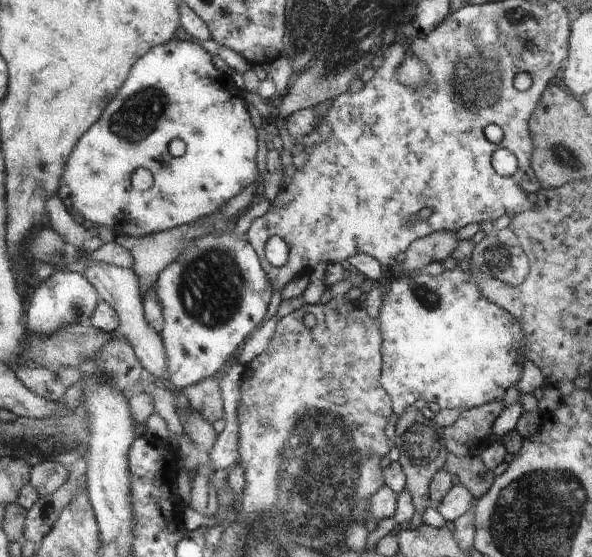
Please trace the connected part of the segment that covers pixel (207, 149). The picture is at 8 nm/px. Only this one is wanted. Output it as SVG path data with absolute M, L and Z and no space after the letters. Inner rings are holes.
M174 40L150 50L150 54L146 54L146 58L142 58L142 62L138 62L138 66L134 66L134 74L130 76L130 82L126 82L126 86L122 88L122 94L118 94L118 98L114 98L114 102L110 104L110 110L106 110L106 114L102 116L100 122L94 125L78 143L77 149L70 157L69 166L62 179L60 196L64 199L68 208L73 208L85 218L88 225L108 226L108 228L114 228L117 235L128 234L128 236L138 236L138 238L176 229L180 224L190 224L190 222L201 221L202 218L210 218L212 214L220 214L232 198L246 189L246 184L256 180L256 176L258 176L256 162L254 162L256 130L252 128L252 120L246 112L246 106L244 106L242 98L238 94L230 92L232 80L228 76L224 76L222 72L218 72L216 66L210 60L212 60L210 54L206 50L202 50L196 42ZM174 138L178 138L186 144L186 154L182 154L182 156L168 154L168 144ZM138 168L146 168L153 176L153 184L148 190L140 190L132 182L132 176Z

